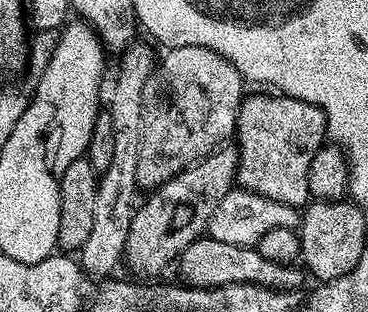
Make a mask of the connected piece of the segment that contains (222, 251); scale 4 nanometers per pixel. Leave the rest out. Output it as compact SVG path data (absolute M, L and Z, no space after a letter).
M202 238L187 246L187 250L183 250L179 257L180 264L180 279L195 288L218 288L239 282L253 282L255 286L267 286L271 290L294 292L304 289L307 281L306 269L300 263L271 262L271 258L263 258L263 254L259 254L256 247L248 243L235 246L231 242L219 242L212 238Z

